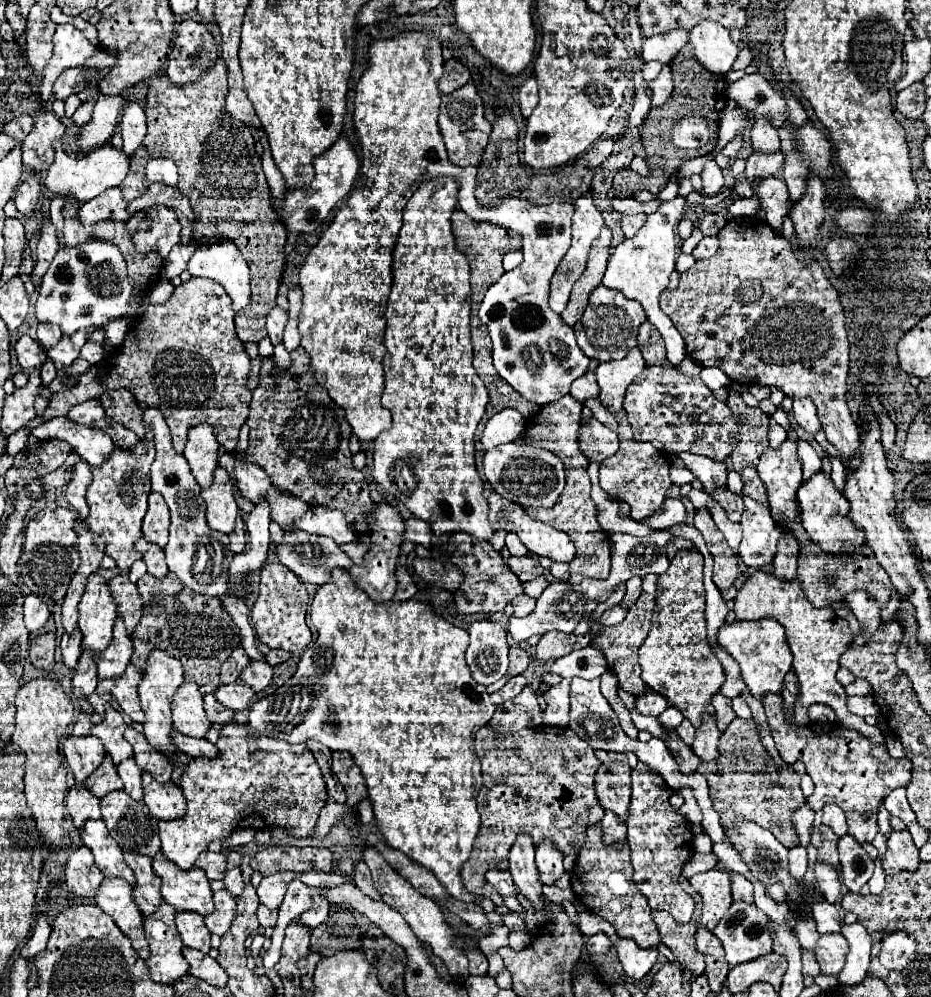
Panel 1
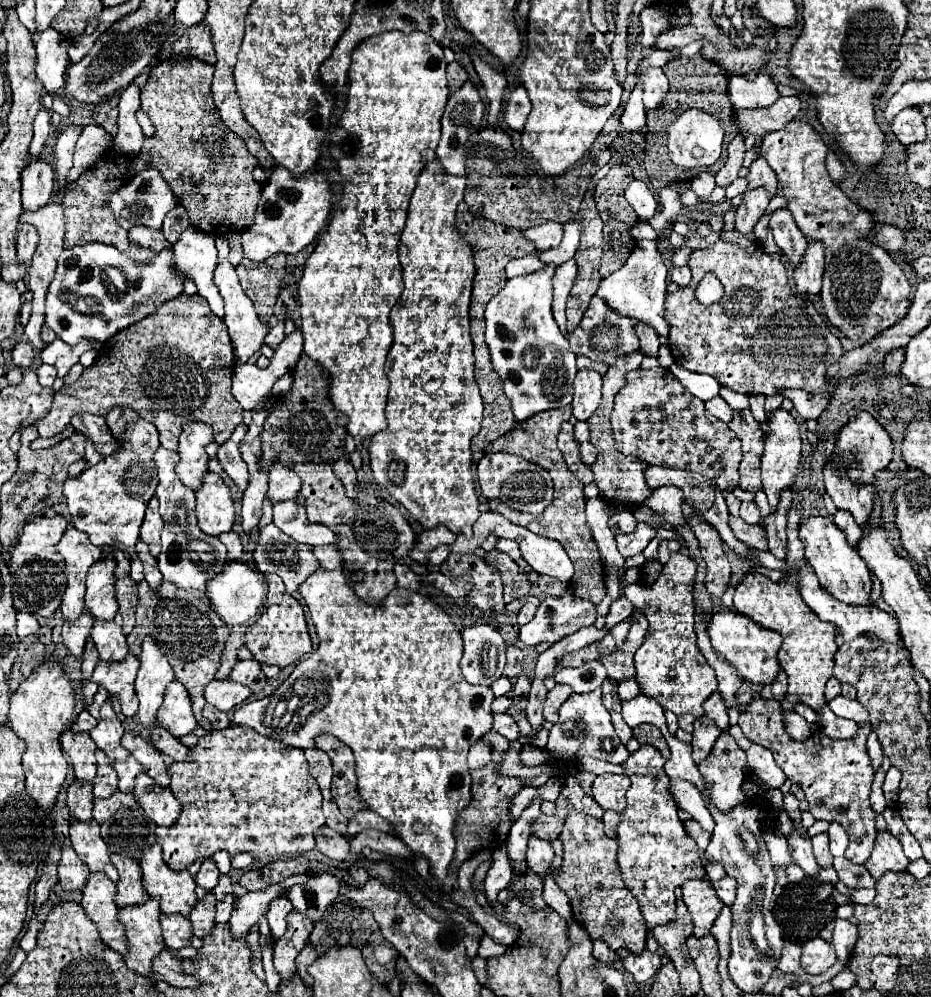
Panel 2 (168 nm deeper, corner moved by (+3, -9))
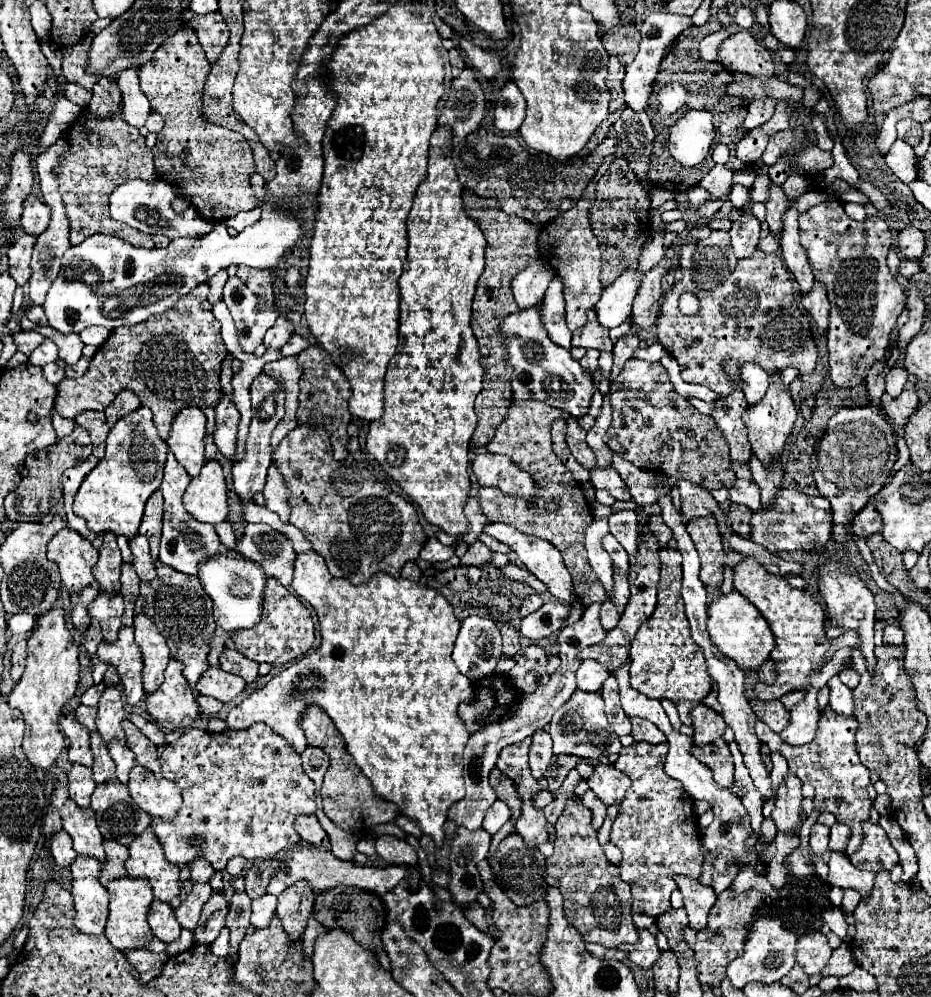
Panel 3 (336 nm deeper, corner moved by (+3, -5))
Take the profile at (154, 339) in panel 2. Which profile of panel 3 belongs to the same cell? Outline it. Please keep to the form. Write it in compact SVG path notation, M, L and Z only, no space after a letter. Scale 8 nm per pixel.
M202 284L186 294L186 298L180 298L172 310L136 326L114 330L92 358L84 376L64 378L58 384L56 412L74 420L84 410L104 410L118 392L132 390L140 396L142 406L154 412L158 434L166 440L174 416L184 406L216 406L222 398L220 364L226 356L226 346L220 336L220 322L212 312L200 308L208 293L208 284Z

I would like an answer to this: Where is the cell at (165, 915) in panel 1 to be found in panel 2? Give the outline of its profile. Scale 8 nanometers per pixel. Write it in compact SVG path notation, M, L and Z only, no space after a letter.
M150 898L140 906L122 908L118 916L126 928L130 946L130 952L124 956L126 966L136 974L150 978L152 962L166 948L160 934L160 902Z

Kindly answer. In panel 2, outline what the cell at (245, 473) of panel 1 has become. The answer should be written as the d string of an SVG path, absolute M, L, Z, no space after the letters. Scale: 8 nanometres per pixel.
M240 424L234 434L218 448L218 462L226 470L226 474L236 482L240 492L248 488L248 466L244 466L244 460L240 458L240 442L244 440L248 426Z

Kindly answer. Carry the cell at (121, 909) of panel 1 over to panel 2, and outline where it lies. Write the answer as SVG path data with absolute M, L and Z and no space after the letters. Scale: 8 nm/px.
M90 874L88 884L82 888L80 906L98 926L104 944L108 944L112 950L120 954L126 954L128 936L124 934L124 926L120 926L118 906L114 898L116 898L116 884L106 874Z

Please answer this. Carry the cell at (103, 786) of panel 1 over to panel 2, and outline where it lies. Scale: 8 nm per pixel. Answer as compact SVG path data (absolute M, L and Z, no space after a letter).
M96 750L96 760L98 760L98 772L96 772L96 778L92 780L94 784L92 794L94 798L110 798L118 790L116 770L112 768L110 758L102 750Z

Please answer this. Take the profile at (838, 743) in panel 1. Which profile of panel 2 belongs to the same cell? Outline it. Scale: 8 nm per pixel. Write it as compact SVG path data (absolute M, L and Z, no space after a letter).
M752 700L746 710L740 714L738 726L742 728L744 736L754 744L770 748L774 754L776 764L782 772L792 780L798 782L806 794L810 804L810 812L816 820L838 822L846 828L850 836L850 846L846 850L846 858L864 864L870 858L876 838L874 818L876 812L870 806L870 786L874 780L874 770L866 752L866 738L870 734L870 724L862 724L858 734L850 740L834 740L828 738L824 732L816 732L810 738L798 742L790 738L782 726L782 706L778 700Z

